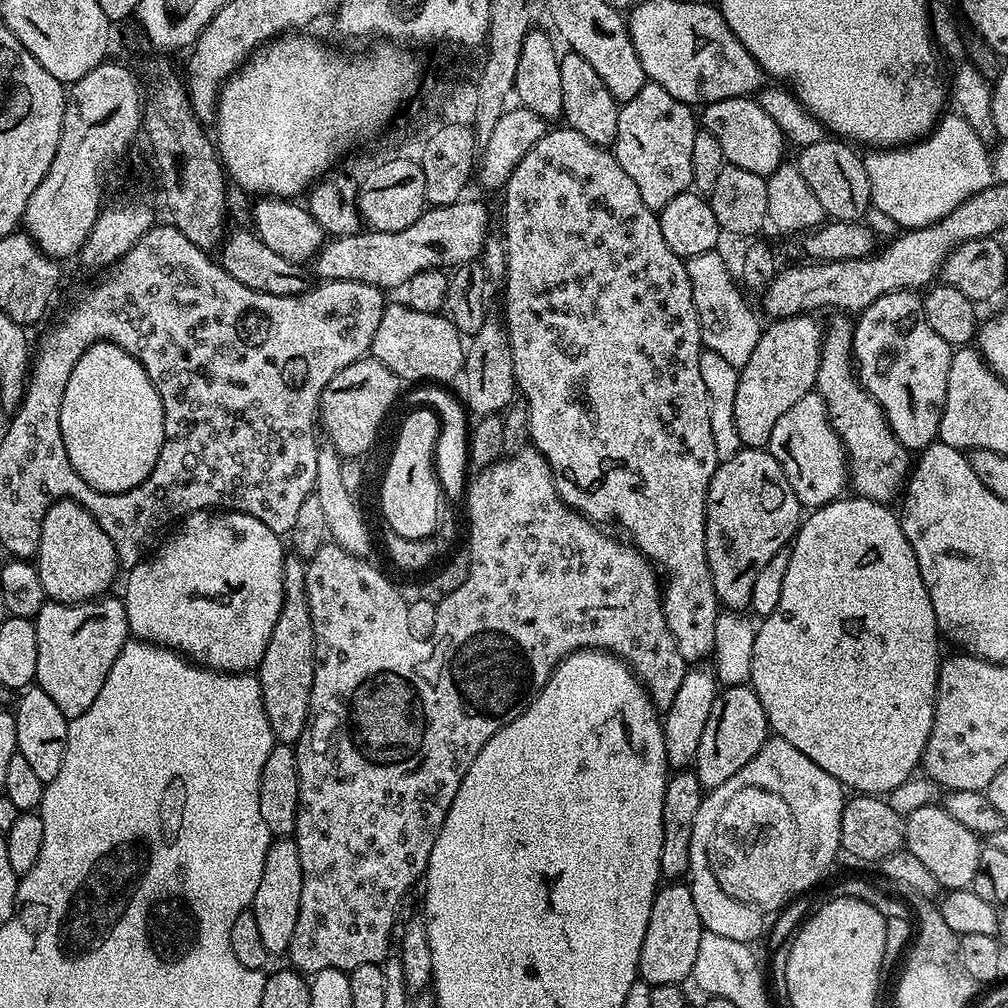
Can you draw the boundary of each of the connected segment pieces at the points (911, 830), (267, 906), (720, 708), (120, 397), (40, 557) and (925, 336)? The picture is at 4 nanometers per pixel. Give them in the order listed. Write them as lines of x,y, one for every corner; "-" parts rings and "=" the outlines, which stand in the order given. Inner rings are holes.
939,803
922,806
910,813
904,821
904,843
906,851
914,854
930,874
934,874
937,885
944,890
971,888
974,874
978,874
978,858
982,847
981,837
974,835
966,826
944,812
=
276,838
266,850
266,866
262,868
262,882
254,894
250,911
258,921
262,943
270,954
287,953
290,938
294,938
294,925
298,923
298,906
302,898
302,861
298,859
295,839
=
729,684
721,687
716,694
714,706
710,706
710,719
706,722
706,730
702,730
702,742
698,742
698,754
694,761
694,771
698,782
706,790
722,786
770,738
770,729
766,710
762,710
762,702
758,702
758,694
748,684
=
108,341
91,344
75,363
63,394
59,426
71,466
88,486
100,493
124,493
140,485
153,472
165,440
165,414
157,388
129,352
=
59,500
50,506
50,510
46,510
46,518
42,518
42,534
34,563
42,578
45,597
58,604
80,604
84,600
94,600
105,595
111,589
108,587
116,580
116,572
118,573
114,542
106,538
106,530
98,526
96,519
73,500
=
915,291
882,294
882,298
859,313
852,335
854,368
860,377
860,385
878,402
902,447
923,450
939,437
953,351
953,345
947,344
930,327
930,322
926,322
924,301

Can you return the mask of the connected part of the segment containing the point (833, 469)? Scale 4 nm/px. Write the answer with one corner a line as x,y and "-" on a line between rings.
813,390
806,393
778,418
766,448
778,466
782,466
794,494
805,509
815,510
832,500
841,499
850,476
846,445
840,433
832,427
827,403
819,392

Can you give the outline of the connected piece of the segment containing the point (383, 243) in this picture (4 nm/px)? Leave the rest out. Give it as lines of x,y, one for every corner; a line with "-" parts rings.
461,199
454,204
442,204
429,207
414,222
414,226
406,226
406,230
397,232
374,232
371,230
362,230
358,234
349,236
334,236
325,239
325,242
316,252
311,261
311,271
320,275
321,281
325,280
353,280
354,282
366,282
374,284
381,290
399,290
406,281
418,274
431,268
443,269
444,264
455,266
457,264
466,264
469,260
475,260
481,255
484,249
484,241
490,233
488,227
488,208
484,204
479,204
476,200

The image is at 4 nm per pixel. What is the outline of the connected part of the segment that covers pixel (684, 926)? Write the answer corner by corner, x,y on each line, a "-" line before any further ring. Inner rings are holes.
684,882
665,883
652,900
646,938
642,938
639,979
650,985
683,985
694,970
694,958
698,958
698,942
702,942
704,931
706,929
698,918
698,909
694,907
691,887

